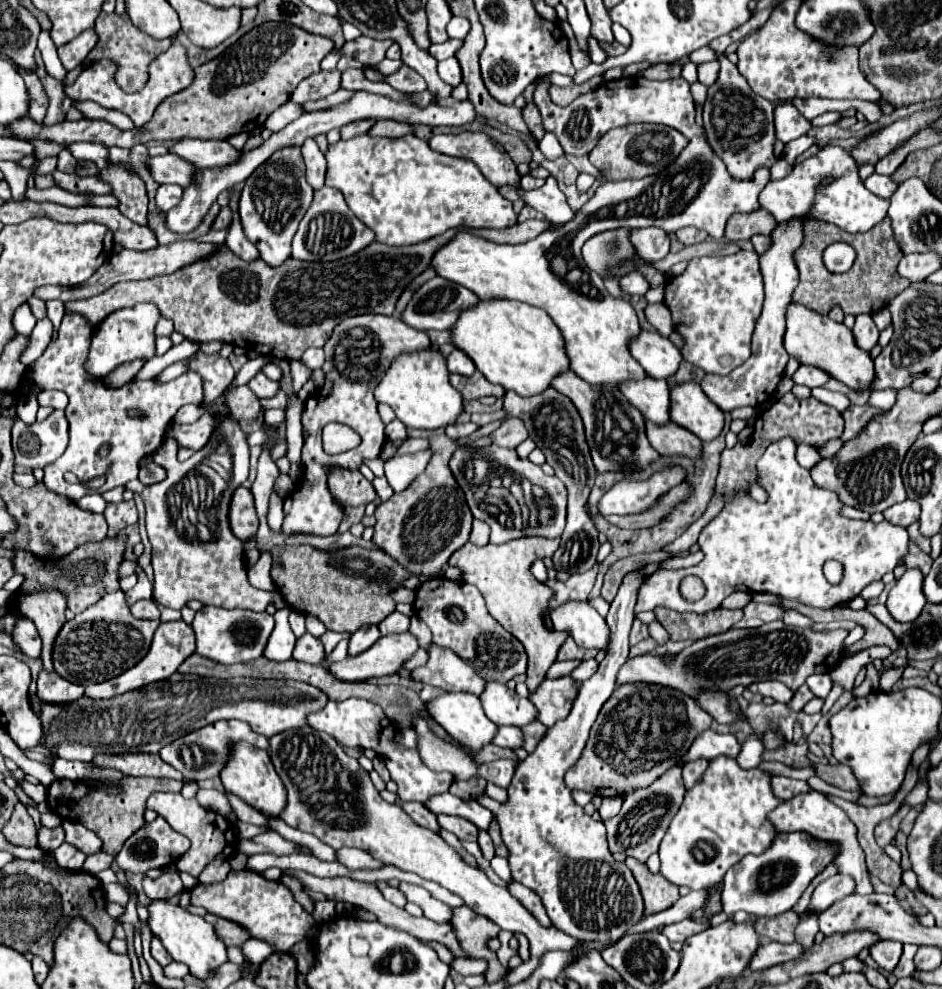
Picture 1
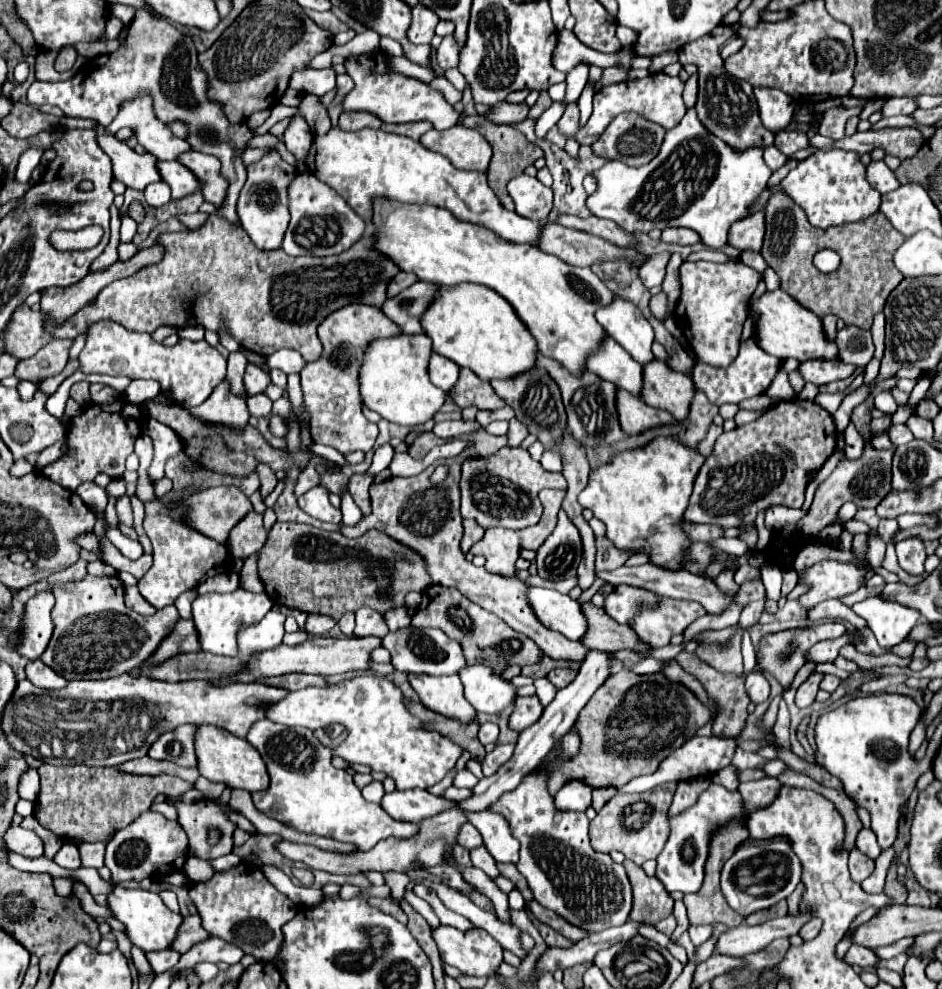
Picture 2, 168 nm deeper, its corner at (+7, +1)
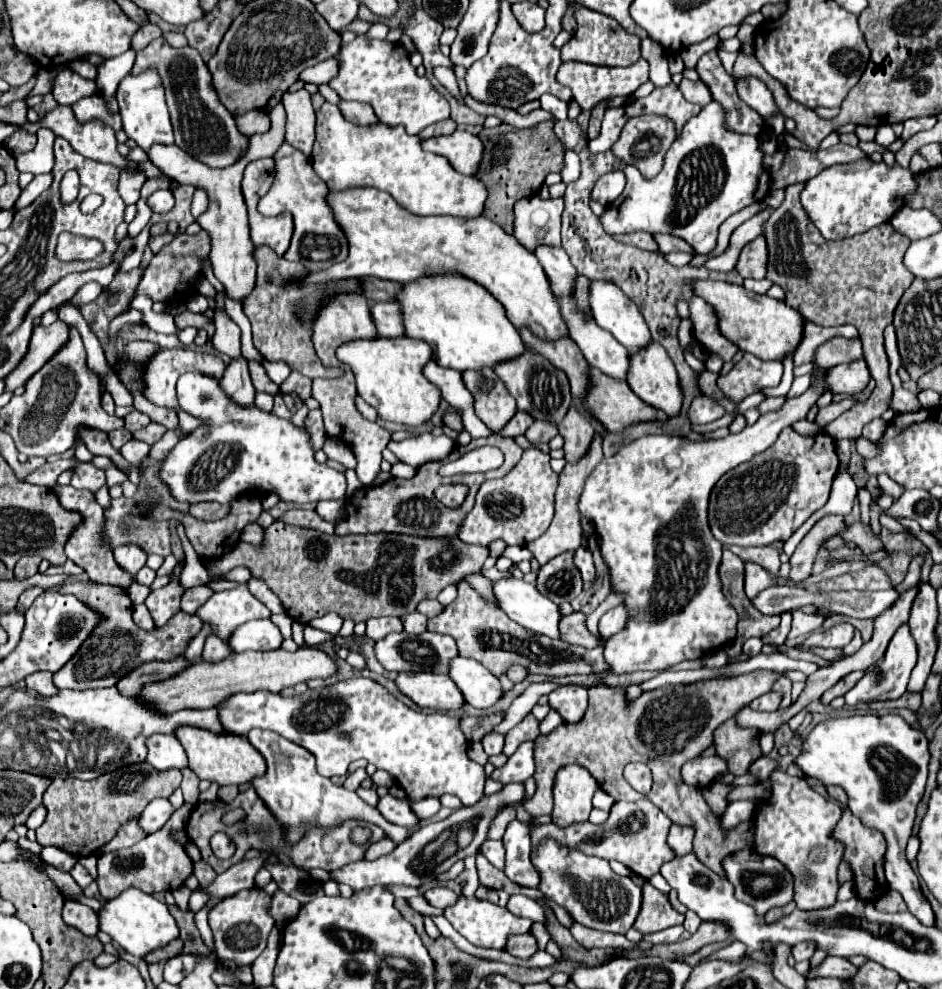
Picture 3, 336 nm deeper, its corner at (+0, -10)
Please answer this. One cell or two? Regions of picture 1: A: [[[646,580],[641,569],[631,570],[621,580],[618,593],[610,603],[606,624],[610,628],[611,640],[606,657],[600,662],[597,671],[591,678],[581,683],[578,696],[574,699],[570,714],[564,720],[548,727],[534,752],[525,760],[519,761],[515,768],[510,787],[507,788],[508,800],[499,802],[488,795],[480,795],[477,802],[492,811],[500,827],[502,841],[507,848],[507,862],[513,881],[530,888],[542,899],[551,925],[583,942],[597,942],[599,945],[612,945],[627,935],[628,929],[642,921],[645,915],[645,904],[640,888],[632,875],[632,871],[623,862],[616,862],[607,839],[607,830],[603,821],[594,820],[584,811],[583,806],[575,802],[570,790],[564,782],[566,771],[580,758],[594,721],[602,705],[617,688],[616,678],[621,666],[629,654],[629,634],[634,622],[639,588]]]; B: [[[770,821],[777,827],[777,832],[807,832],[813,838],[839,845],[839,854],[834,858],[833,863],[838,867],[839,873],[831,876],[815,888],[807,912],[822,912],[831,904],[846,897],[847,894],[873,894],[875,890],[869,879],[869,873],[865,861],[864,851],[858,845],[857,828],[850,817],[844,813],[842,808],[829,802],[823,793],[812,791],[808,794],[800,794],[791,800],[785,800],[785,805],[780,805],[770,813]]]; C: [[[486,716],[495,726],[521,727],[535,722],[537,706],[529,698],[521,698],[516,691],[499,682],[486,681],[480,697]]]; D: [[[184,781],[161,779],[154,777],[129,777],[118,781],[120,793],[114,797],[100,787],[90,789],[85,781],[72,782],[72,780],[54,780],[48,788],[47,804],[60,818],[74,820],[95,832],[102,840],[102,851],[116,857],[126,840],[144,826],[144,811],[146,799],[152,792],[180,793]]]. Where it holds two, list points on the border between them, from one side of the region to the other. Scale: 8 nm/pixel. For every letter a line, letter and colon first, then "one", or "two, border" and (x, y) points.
A: one
B: two, border (839, 873), (846, 873), (853, 878), (855, 892)
C: one
D: one

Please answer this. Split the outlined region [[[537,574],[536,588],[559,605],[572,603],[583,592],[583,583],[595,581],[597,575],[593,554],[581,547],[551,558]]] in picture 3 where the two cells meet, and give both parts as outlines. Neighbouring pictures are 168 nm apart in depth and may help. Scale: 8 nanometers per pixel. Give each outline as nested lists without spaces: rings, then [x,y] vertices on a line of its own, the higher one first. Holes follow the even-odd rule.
[[[578,547],[574,553],[574,564],[581,573],[583,583],[591,583],[596,579],[596,567],[593,554],[589,549]]]
[[[575,551],[551,558],[537,571],[536,588],[555,604],[572,603],[583,592],[583,580],[574,564]]]

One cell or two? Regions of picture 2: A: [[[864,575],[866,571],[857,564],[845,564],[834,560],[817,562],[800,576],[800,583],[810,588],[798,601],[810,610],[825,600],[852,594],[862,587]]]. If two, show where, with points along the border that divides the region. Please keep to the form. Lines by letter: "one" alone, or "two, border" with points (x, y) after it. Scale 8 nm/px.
A: one

